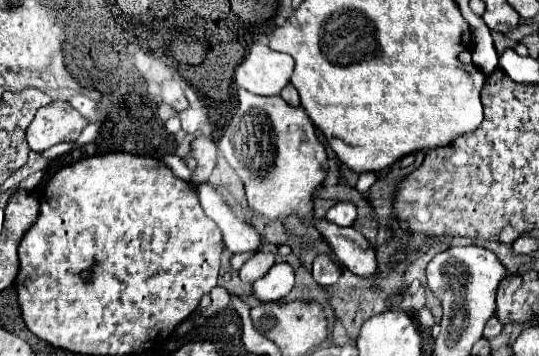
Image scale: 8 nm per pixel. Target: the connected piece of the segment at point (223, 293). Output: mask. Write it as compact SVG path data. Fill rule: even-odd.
M214 287L214 289L210 291L210 297L212 297L212 303L210 303L206 315L212 315L212 313L222 311L222 309L230 303L230 293L228 293L224 287Z

